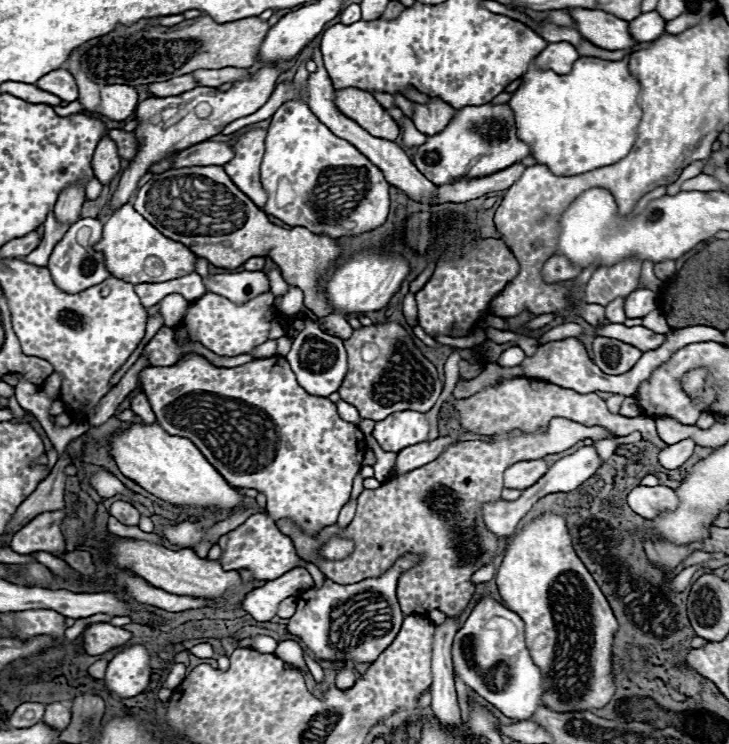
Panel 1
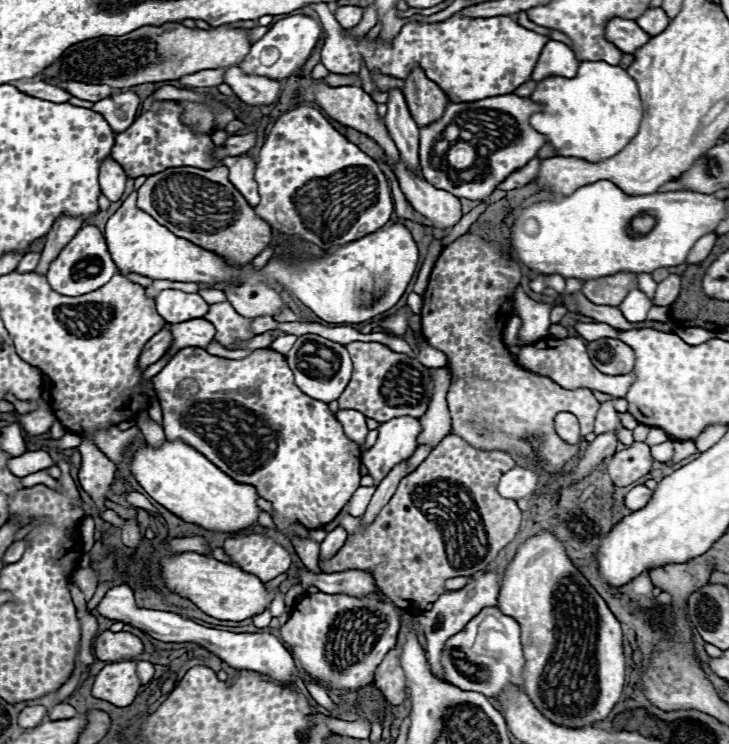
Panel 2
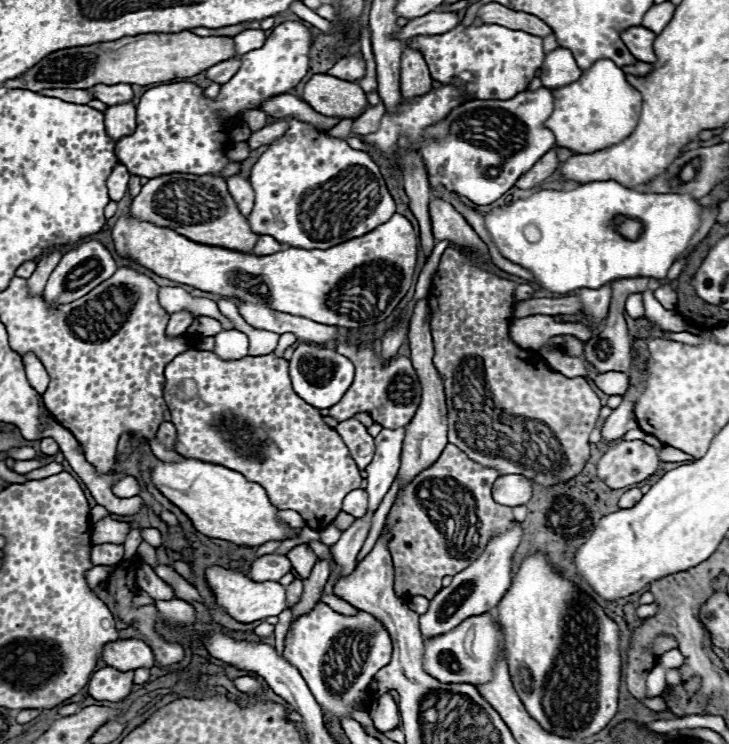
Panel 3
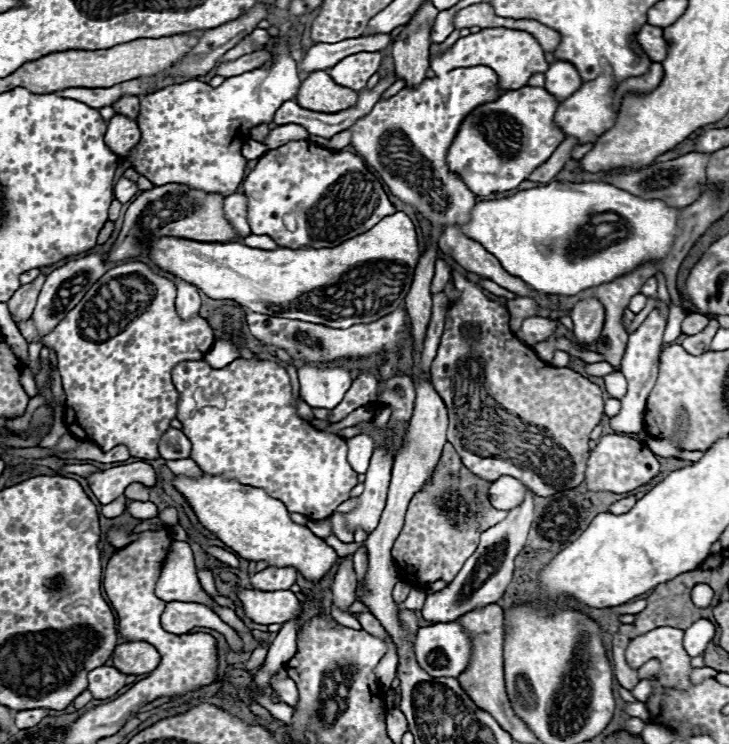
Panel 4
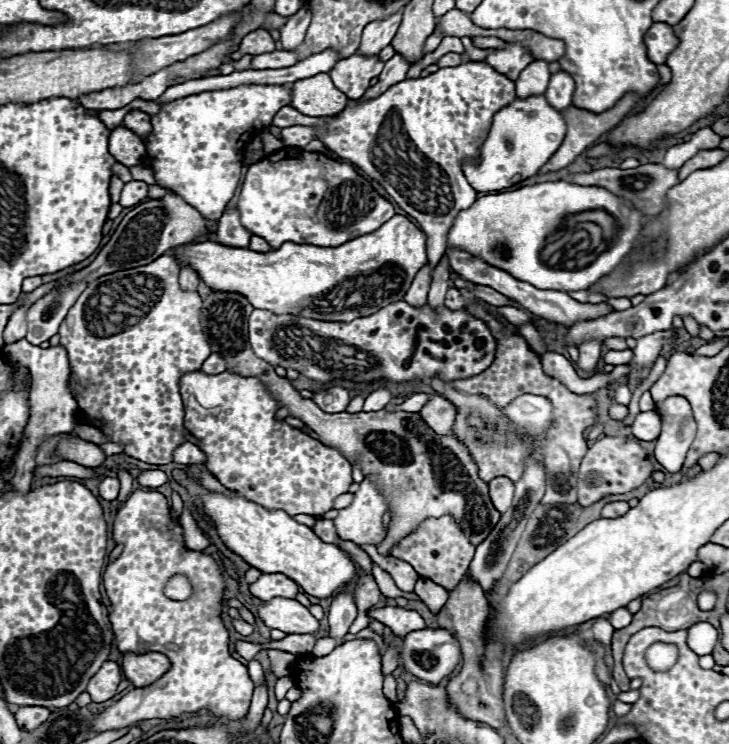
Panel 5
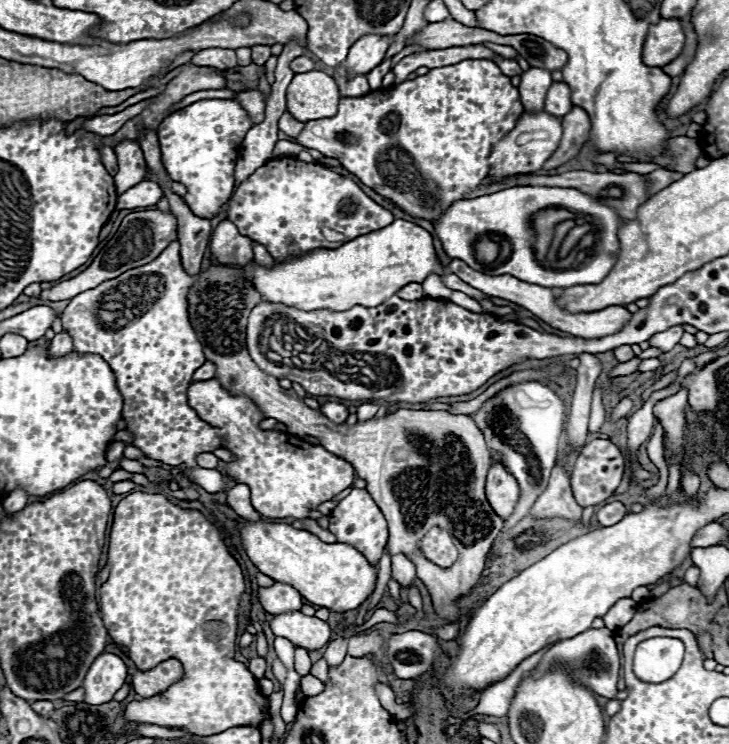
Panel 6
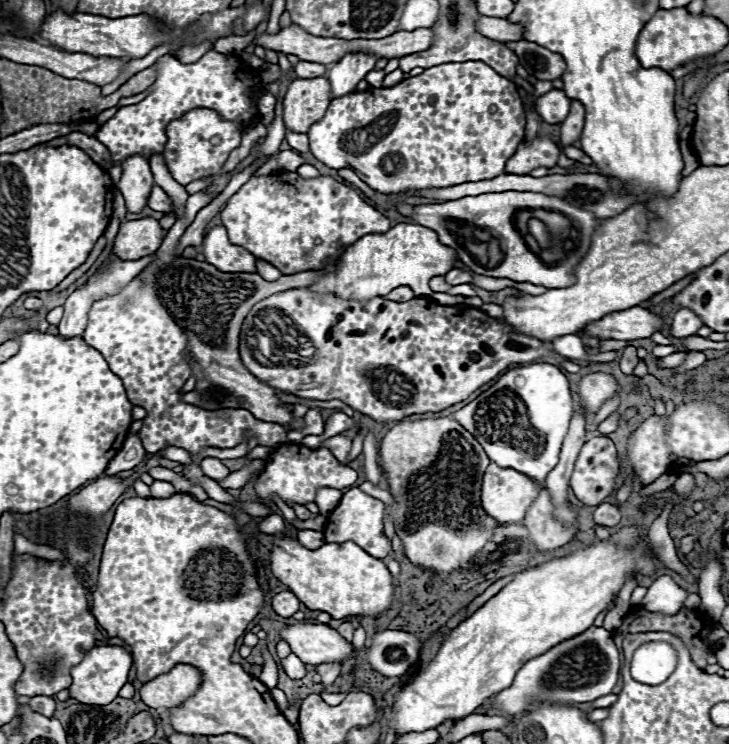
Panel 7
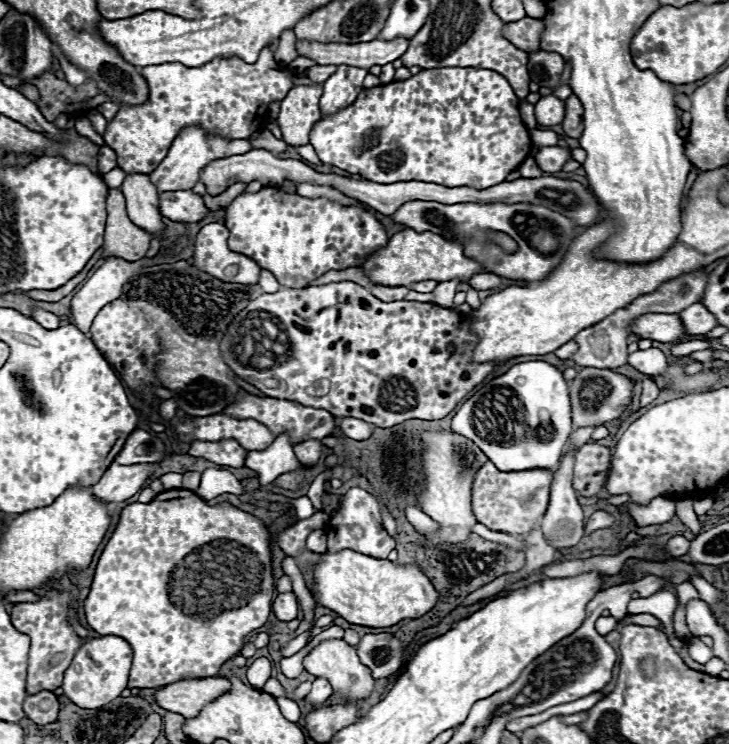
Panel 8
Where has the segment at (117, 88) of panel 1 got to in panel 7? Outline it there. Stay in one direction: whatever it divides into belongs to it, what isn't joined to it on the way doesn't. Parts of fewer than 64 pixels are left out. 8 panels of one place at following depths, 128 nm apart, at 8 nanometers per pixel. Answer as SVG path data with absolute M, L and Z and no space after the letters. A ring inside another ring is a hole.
M130 156L122 162L122 168L122 178L116 188L124 194L128 212L138 214L148 206L148 192L154 186L150 164L142 156Z

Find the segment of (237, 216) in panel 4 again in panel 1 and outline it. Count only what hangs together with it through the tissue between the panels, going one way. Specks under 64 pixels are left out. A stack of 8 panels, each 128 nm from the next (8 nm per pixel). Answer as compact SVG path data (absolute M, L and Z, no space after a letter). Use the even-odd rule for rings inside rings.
M262 128L248 130L234 144L236 156L228 164L224 164L224 170L232 178L232 182L258 208L262 208L268 198L260 184L260 162L264 156L264 138L266 138L266 130L262 130Z

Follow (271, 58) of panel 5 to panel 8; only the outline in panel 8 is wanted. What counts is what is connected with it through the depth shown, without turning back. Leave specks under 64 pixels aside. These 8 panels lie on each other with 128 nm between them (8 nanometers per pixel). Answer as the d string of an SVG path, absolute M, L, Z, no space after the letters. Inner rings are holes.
M326 64L326 66L312 66L310 68L310 80L314 80L314 82L318 82L318 84L322 84L324 80L328 80L328 76L332 76L332 72L336 72L336 68L338 66L332 66L332 64Z

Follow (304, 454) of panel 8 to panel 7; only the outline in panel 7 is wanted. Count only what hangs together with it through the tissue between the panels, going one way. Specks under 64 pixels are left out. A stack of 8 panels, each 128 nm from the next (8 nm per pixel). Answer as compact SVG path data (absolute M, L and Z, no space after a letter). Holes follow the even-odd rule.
M341 434L329 438L321 443L321 447L328 448L335 458L342 463L347 462L351 446L352 439Z

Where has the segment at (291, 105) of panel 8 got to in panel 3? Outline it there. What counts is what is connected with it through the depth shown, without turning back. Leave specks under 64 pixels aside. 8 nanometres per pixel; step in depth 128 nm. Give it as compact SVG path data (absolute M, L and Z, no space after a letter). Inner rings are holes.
M314 74L306 86L302 100L324 116L356 118L366 106L364 90L354 82L342 82L330 74Z

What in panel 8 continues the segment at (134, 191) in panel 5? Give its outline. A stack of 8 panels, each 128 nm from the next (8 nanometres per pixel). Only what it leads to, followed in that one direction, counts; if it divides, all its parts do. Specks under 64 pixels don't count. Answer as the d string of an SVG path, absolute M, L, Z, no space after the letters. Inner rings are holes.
M176 190L176 192L162 192L160 194L160 212L162 216L174 220L174 222L200 222L202 218L214 214L224 220L226 208L208 210L204 206L204 200L200 194L192 190Z

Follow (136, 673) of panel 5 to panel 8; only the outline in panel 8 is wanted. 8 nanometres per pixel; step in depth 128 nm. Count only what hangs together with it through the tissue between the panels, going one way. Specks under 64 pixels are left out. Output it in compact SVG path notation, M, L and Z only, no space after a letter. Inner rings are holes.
M210 676L202 680L182 680L176 684L162 686L156 692L156 702L168 712L192 718L202 712L204 704L210 704L212 700L216 700L216 696L222 696L230 690L232 684L228 678Z

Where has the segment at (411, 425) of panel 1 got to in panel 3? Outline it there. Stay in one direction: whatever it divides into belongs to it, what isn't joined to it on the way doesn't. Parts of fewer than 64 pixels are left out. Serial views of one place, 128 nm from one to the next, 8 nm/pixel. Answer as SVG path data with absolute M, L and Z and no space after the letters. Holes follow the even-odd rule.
M404 428L400 430L382 430L376 436L376 454L374 460L366 466L368 472L368 508L372 512L380 506L384 500L386 492L390 490L398 468L400 468L400 450L402 450L402 440L404 440Z

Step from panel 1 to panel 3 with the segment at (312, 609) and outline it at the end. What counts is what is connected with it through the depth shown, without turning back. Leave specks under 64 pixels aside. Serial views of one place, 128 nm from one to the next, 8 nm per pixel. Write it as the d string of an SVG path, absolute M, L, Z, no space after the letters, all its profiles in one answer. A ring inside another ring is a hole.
M318 602L312 612L294 622L284 648L284 658L304 676L330 724L340 724L342 718L352 718L352 710L364 712L368 708L372 700L368 684L372 682L372 676L390 662L390 656L392 640L374 616L366 612L344 616L324 602Z

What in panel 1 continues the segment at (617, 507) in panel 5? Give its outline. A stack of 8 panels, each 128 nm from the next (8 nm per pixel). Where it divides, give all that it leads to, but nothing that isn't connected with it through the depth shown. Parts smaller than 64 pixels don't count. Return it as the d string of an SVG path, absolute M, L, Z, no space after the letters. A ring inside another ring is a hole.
M636 486L628 494L628 506L644 518L654 518L662 510L674 510L676 504L678 504L678 498L674 490L666 486L654 486L654 488Z

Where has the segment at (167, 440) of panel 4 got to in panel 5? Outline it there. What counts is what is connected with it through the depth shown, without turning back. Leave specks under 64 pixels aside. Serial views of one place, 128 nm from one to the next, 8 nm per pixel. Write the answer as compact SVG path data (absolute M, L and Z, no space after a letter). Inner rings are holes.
M184 442L184 444L180 444L176 448L174 462L178 462L178 464L204 464L206 454L198 446L194 446L190 442Z

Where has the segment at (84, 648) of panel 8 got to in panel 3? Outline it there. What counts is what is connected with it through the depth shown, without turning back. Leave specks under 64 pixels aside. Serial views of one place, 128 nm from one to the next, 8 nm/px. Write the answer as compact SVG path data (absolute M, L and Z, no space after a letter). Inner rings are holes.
M112 666L100 668L92 674L88 682L88 694L96 700L108 700L108 702L120 702L132 692L132 676L134 672L120 672Z

